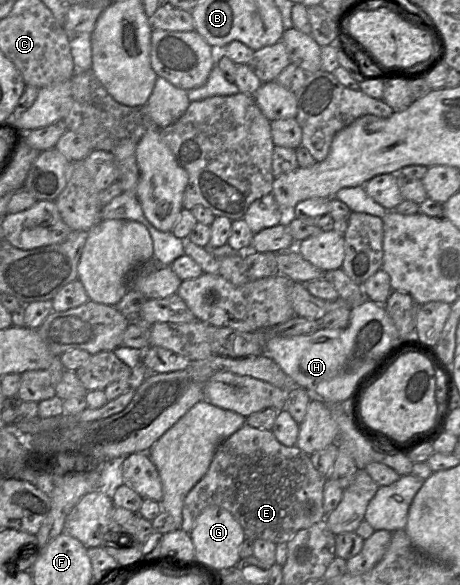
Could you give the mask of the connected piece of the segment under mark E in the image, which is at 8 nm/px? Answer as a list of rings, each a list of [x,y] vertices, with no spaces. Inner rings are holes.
[[[244,424],[219,445],[207,473],[185,497],[180,528],[190,533],[200,513],[208,506],[216,505],[226,509],[237,519],[246,539],[287,543],[298,531],[326,518],[323,506],[326,479],[314,467],[310,456],[296,445],[287,447],[276,439],[271,430]]]

